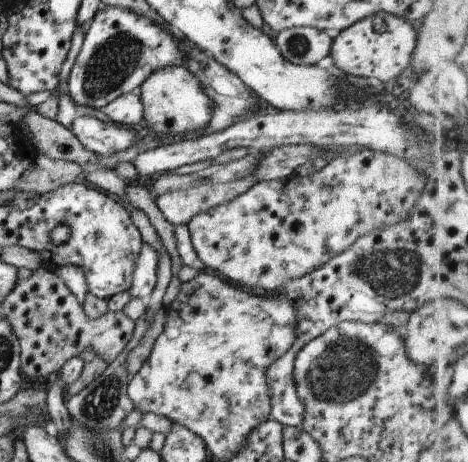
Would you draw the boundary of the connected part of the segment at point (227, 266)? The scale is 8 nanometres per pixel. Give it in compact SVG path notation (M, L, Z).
M371 149L356 152L350 156L335 156L332 160L328 161L327 166L320 171L316 171L313 174L307 176L299 176L297 173L287 176L287 178L281 178L281 180L261 181L255 183L247 192L237 196L229 202L229 204L222 204L211 208L211 210L205 210L205 212L199 212L189 224L187 228L191 236L191 242L195 252L199 255L199 258L205 266L217 270L219 274L227 276L229 280L237 282L237 284L251 286L251 288L263 288L267 292L282 293L285 288L285 284L289 284L291 280L295 278L303 278L307 274L311 274L313 270L325 266L328 260L339 256L341 252L345 252L359 236L367 236L371 234L373 230L385 230L389 226L395 226L399 224L401 220L405 220L409 216L409 212L415 208L415 202L419 200L419 194L425 190L427 186L426 174L417 172L415 168L407 160L399 158L397 156L391 156L391 154L385 154L385 152L377 152Z

